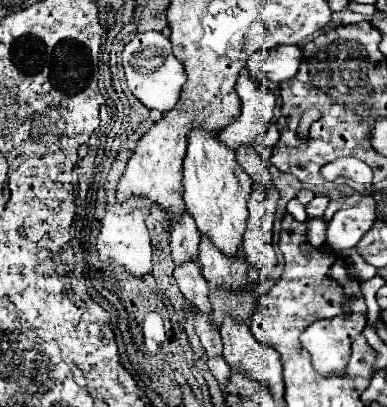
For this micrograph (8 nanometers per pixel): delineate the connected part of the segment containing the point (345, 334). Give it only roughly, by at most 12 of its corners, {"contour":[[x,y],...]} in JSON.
{"contour":[[367,313],[319,319],[299,341],[323,377],[345,375]]}

